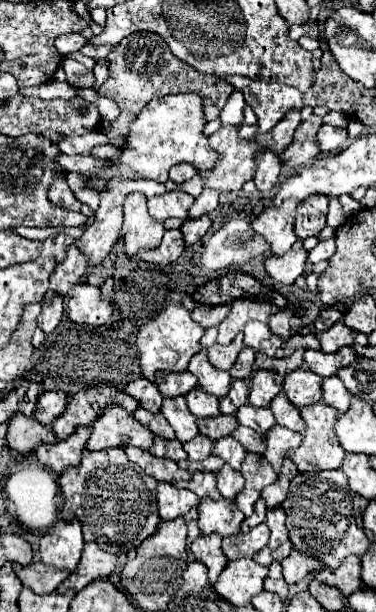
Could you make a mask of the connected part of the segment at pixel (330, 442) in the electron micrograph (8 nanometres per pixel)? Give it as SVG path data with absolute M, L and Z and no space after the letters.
M315 403L307 409L301 409L301 417L307 423L303 443L299 449L287 453L287 457L297 465L299 473L315 475L325 469L341 469L345 451L341 449L333 431L337 421L335 409Z

